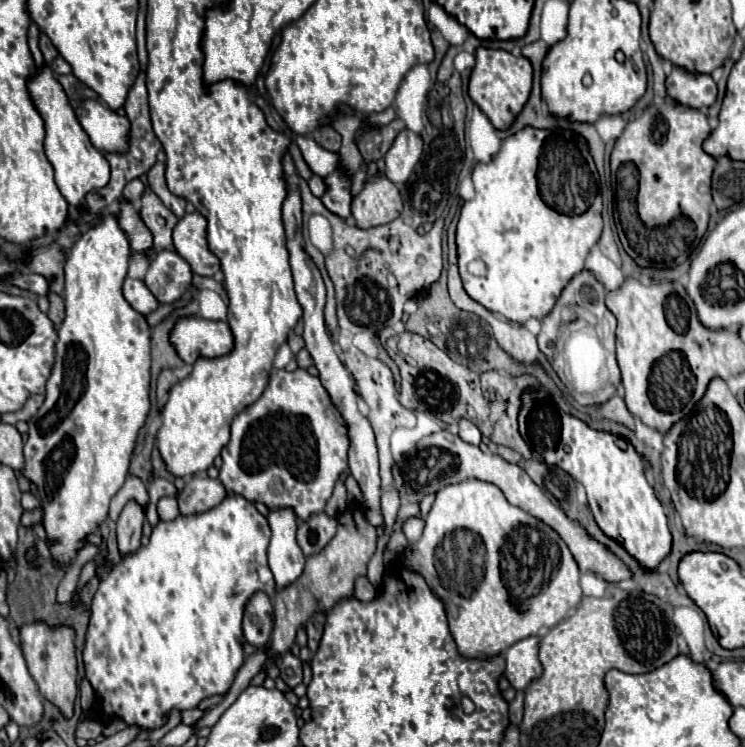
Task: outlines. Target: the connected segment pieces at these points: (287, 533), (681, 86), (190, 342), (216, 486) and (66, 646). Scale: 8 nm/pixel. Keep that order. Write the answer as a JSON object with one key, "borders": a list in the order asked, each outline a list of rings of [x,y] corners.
{"borders":[[[[293,508],[271,510],[267,520],[273,532],[269,544],[269,568],[275,576],[275,588],[281,590],[301,576],[305,556],[295,540],[297,516]]],[[[675,66],[667,76],[667,94],[671,100],[691,108],[709,108],[717,98],[717,84],[713,82],[711,74],[693,74]]],[[[199,316],[179,318],[169,340],[185,364],[195,364],[197,356],[223,356],[233,348],[233,336],[229,336],[227,322]]],[[[205,474],[193,476],[185,482],[185,488],[177,494],[179,512],[183,516],[201,514],[201,512],[221,504],[221,500],[225,496],[227,496],[227,490],[221,484],[221,480],[213,480]]],[[[43,620],[25,624],[19,628],[19,642],[27,668],[33,680],[39,686],[39,692],[45,700],[55,704],[65,718],[71,718],[75,712],[77,698],[77,658],[75,658],[75,630],[71,626],[49,626]]]]}

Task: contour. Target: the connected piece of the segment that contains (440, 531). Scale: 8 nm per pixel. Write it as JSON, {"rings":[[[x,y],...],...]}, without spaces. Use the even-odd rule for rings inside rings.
{"rings":[[[465,480],[445,486],[437,492],[437,500],[425,522],[421,540],[407,546],[403,562],[409,570],[419,572],[443,600],[449,630],[463,656],[489,658],[501,654],[511,644],[539,634],[541,628],[559,624],[583,598],[577,562],[561,536],[545,522],[511,506],[503,492],[491,482]]]}

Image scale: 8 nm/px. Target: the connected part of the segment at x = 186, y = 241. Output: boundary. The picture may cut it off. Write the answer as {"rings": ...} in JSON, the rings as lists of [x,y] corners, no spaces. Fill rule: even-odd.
{"rings":[[[185,214],[173,228],[173,244],[179,256],[187,260],[199,276],[215,276],[221,266],[207,246],[207,220],[199,214]]]}

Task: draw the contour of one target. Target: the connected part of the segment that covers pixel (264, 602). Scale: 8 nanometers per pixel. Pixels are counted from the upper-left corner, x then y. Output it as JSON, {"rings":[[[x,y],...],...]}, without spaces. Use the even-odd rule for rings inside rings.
{"rings":[[[255,592],[243,614],[243,636],[249,644],[255,648],[261,648],[261,644],[267,644],[273,630],[273,606],[265,592]]]}

